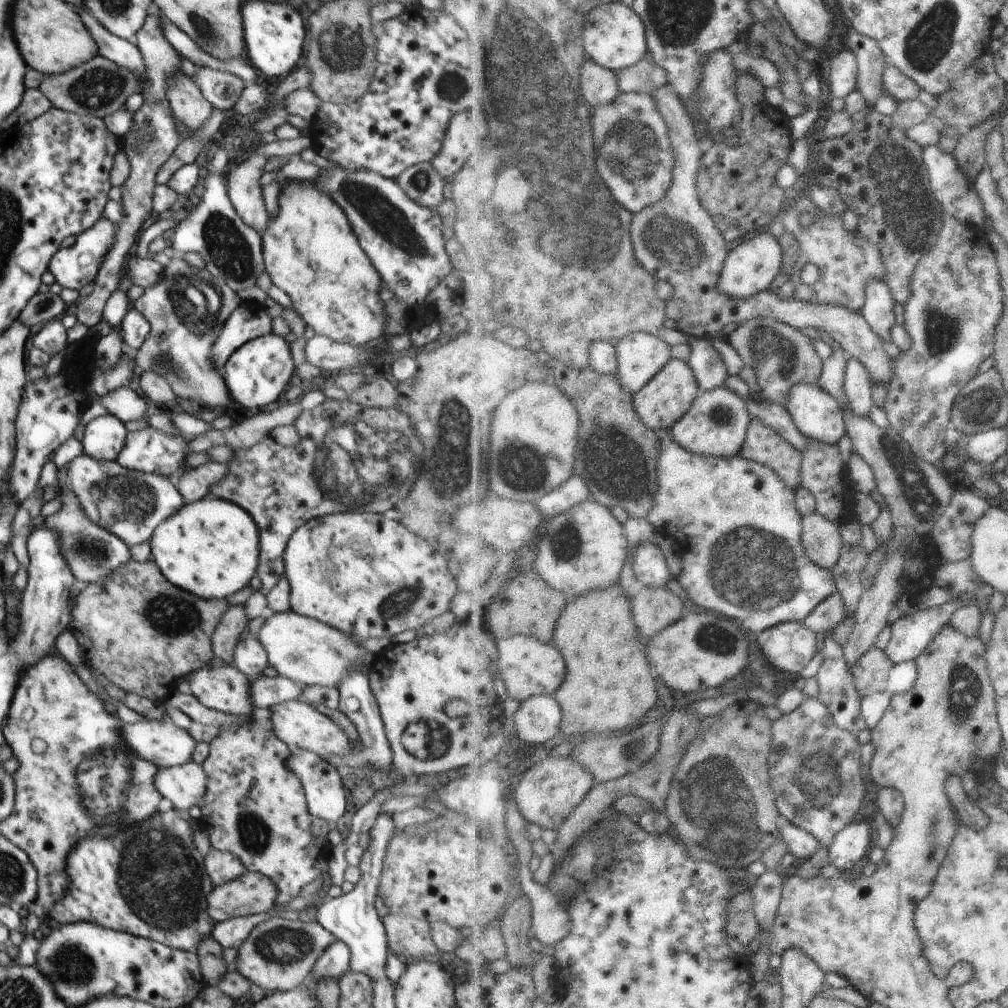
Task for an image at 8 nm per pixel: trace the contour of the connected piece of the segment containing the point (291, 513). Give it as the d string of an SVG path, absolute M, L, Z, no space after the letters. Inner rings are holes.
M327 398L327 400L322 402L320 406L316 406L314 410L303 410L300 416L296 418L294 426L298 432L298 436L300 436L300 442L298 442L296 446L281 446L269 435L267 438L264 438L262 442L258 442L256 446L252 446L250 449L234 451L234 457L228 463L229 474L226 474L220 482L214 482L214 484L210 486L210 492L208 492L208 495L232 502L233 504L240 506L243 510L246 510L257 525L259 531L259 564L258 569L256 570L256 575L262 581L262 590L264 592L272 589L279 582L279 579L285 575L283 555L287 543L290 541L292 534L294 534L294 532L302 526L303 523L309 522L312 518L326 517L327 515L345 512L353 508L359 508L363 511L369 511L374 514L382 514L385 511L394 508L394 505L399 502L398 498L402 499L408 495L410 488L412 488L414 482L418 480L417 476L420 471L420 454L422 454L424 446L417 434L417 430L411 425L408 415L404 414L404 412L402 412L398 407L390 409L363 408L358 404L349 402L348 399L335 400ZM326 410L332 410L336 414L336 421L326 420L323 417L323 412ZM360 502L370 502L370 504L366 504L364 508L360 508L360 506L358 506Z

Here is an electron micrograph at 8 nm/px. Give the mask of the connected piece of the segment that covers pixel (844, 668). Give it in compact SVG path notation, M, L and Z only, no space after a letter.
M829 634L822 639L821 651L826 660L824 660L824 665L819 670L818 680L821 687L821 693L818 698L827 706L830 706L830 711L833 712L834 719L838 726L842 729L848 729L856 735L860 734L862 730L866 730L870 727L866 718L864 718L864 714L862 714L863 699L856 686L853 670L850 670L845 648L840 646L840 644L834 640L833 636Z

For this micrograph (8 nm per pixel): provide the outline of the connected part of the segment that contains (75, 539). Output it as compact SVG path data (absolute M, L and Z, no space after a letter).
M68 489L61 494L62 508L56 514L44 519L44 527L60 534L60 544L62 544L60 550L62 550L66 564L70 566L70 570L74 574L74 579L86 584L102 582L106 576L110 576L114 570L117 570L118 566L122 566L130 560L130 548L118 536L96 526L94 522L90 522L84 516L86 511L82 510L74 492Z

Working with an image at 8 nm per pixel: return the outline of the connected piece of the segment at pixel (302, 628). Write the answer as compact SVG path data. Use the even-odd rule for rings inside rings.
M293 611L284 613L269 613L264 624L258 632L258 640L266 650L267 662L272 666L278 675L300 682L304 685L320 685L337 688L340 680L354 668L354 670L364 670L369 672L375 654L362 648L360 643L352 642L352 638L344 632L338 632L324 622L318 622L314 618L308 618Z

